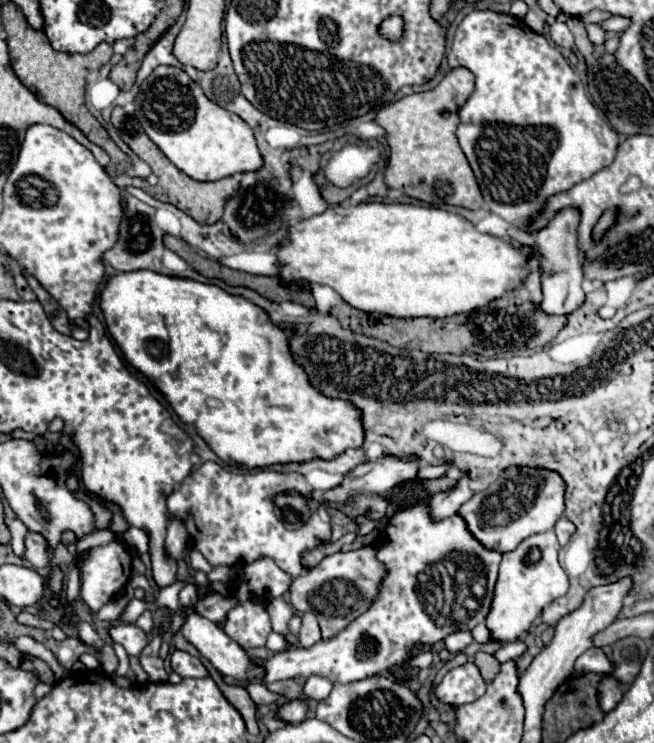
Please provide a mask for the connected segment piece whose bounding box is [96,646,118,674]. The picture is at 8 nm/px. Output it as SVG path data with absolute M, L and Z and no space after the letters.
M106 646L106 648L102 650L102 656L100 656L100 654L96 654L96 656L100 658L100 662L102 662L102 666L104 666L106 674L114 674L114 672L116 672L116 666L118 666L118 658L116 658L116 654L114 654L112 646Z

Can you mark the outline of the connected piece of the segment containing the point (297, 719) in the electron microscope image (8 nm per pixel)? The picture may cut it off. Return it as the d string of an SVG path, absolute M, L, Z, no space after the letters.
M296 698L296 700L288 700L286 704L280 704L276 716L278 716L278 720L282 720L286 724L300 724L300 722L304 722L306 712L308 712L306 700Z

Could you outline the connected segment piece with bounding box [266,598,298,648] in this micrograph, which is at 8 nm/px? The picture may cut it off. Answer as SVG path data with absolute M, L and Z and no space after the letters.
M282 598L270 600L266 608L268 608L268 612L270 612L274 632L278 632L278 634L282 634L282 636L286 638L288 648L296 648L296 646L298 646L298 636L294 636L294 634L290 632L290 628L288 628L290 618L294 616L294 608L292 608L286 600L282 600Z

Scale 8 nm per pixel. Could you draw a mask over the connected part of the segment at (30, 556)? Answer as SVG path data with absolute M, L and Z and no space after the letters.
M30 532L26 536L26 554L24 558L28 562L32 562L32 566L36 570L44 570L48 568L50 564L50 554L48 554L48 542L42 534L36 534L36 532Z

